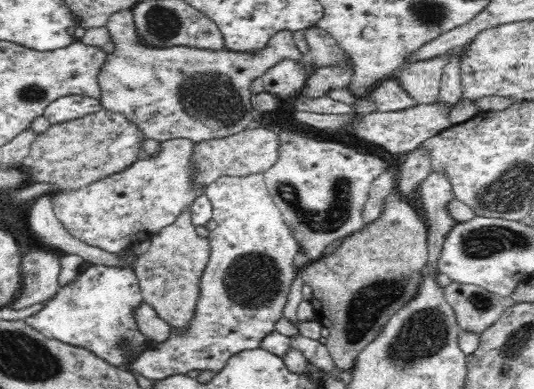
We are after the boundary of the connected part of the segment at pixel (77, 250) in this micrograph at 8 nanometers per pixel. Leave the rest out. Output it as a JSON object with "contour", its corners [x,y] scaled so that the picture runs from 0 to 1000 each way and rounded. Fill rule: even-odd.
{"contour":[[[94,499],[73,504],[56,535],[54,558],[56,586],[81,622],[81,632],[112,643],[120,653],[146,653],[157,676],[206,684],[225,679],[223,656],[165,630],[135,607],[99,542]]]}

